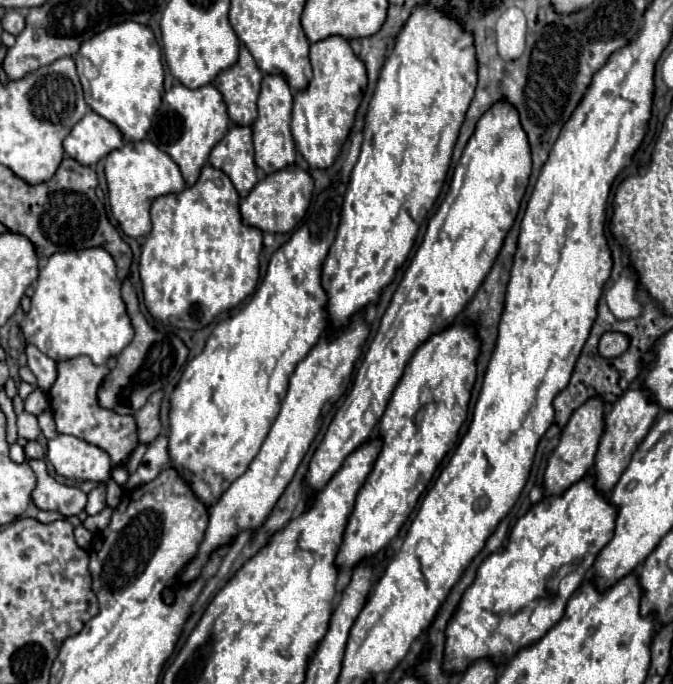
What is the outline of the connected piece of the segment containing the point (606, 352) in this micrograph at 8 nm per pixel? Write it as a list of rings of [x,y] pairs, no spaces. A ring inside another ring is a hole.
[[[604,333],[600,339],[600,355],[602,357],[618,357],[628,347],[628,337],[622,333]]]

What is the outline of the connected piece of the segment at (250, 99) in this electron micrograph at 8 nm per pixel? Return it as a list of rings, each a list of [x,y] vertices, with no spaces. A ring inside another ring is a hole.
[[[240,45],[238,61],[212,81],[212,85],[222,93],[228,105],[228,115],[232,123],[236,125],[254,123],[258,115],[256,99],[260,93],[260,81],[262,81],[262,71],[258,71],[258,65],[254,63],[250,51],[246,51],[246,47]]]

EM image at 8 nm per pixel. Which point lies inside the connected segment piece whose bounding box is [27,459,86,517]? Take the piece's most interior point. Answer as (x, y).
(49, 494)

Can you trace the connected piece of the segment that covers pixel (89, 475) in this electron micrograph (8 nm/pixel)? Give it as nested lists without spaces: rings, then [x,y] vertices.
[[[56,435],[54,439],[48,441],[48,453],[46,453],[48,461],[54,465],[56,473],[62,475],[64,479],[74,479],[74,481],[96,481],[96,483],[106,484],[106,504],[109,507],[116,508],[122,497],[122,488],[112,479],[110,479],[110,469],[112,469],[112,463],[110,463],[110,455],[96,447],[96,445],[90,445],[74,435]]]

